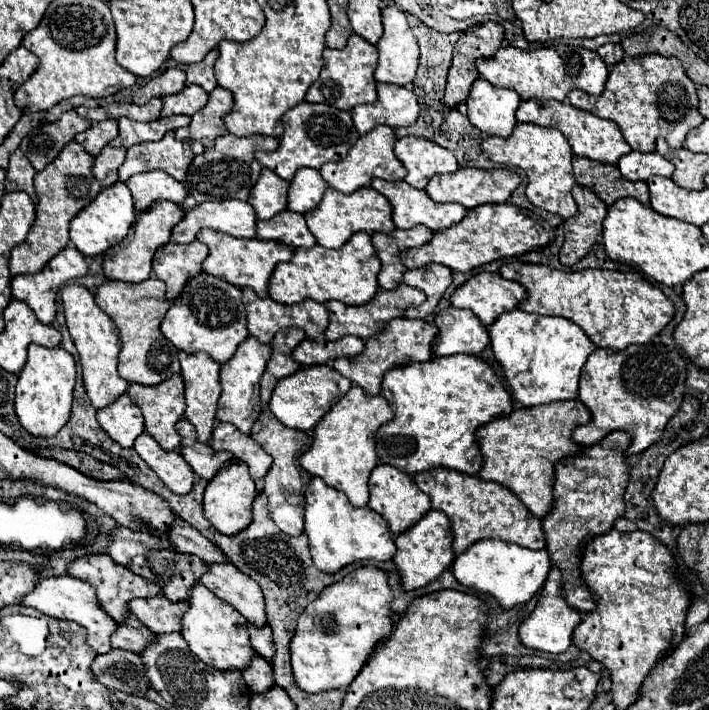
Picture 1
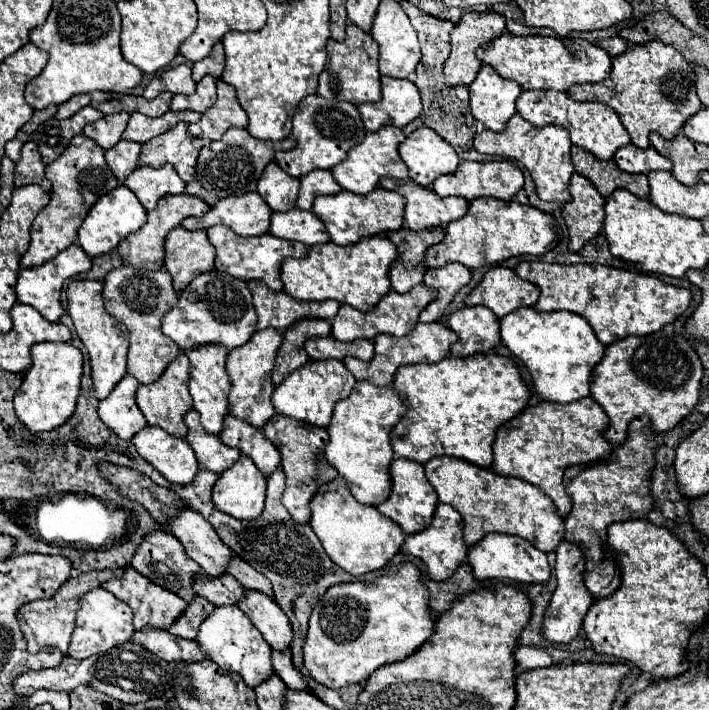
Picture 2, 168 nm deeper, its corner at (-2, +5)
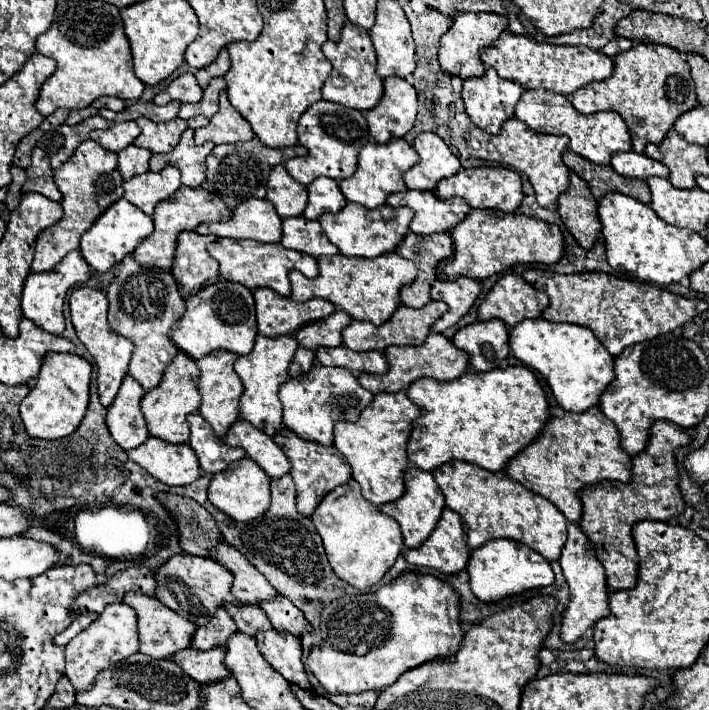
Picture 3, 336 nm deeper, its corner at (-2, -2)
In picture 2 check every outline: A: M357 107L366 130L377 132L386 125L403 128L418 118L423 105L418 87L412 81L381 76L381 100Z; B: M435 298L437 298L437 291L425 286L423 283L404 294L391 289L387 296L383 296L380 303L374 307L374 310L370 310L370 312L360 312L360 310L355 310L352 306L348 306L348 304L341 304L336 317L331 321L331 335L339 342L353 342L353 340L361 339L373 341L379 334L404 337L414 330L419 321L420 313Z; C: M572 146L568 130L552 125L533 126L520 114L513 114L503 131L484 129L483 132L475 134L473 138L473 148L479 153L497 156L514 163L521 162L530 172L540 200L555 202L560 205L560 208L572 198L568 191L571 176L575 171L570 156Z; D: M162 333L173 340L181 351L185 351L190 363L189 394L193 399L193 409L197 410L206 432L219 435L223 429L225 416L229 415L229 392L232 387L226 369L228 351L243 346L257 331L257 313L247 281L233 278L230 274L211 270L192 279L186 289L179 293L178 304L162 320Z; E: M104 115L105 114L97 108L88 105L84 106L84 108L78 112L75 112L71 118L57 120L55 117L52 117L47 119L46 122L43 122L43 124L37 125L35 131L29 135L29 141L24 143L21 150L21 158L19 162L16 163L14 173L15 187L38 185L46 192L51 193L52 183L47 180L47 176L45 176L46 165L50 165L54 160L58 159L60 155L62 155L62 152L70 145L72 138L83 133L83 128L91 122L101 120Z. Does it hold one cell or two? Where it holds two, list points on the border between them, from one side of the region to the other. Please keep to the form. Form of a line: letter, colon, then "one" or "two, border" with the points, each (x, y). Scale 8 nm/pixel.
A: one
B: one
C: one
D: two, border (228, 350), (221, 344), (212, 343), (202, 344), (185, 351)
E: two, border (29, 141), (35, 144), (45, 165)

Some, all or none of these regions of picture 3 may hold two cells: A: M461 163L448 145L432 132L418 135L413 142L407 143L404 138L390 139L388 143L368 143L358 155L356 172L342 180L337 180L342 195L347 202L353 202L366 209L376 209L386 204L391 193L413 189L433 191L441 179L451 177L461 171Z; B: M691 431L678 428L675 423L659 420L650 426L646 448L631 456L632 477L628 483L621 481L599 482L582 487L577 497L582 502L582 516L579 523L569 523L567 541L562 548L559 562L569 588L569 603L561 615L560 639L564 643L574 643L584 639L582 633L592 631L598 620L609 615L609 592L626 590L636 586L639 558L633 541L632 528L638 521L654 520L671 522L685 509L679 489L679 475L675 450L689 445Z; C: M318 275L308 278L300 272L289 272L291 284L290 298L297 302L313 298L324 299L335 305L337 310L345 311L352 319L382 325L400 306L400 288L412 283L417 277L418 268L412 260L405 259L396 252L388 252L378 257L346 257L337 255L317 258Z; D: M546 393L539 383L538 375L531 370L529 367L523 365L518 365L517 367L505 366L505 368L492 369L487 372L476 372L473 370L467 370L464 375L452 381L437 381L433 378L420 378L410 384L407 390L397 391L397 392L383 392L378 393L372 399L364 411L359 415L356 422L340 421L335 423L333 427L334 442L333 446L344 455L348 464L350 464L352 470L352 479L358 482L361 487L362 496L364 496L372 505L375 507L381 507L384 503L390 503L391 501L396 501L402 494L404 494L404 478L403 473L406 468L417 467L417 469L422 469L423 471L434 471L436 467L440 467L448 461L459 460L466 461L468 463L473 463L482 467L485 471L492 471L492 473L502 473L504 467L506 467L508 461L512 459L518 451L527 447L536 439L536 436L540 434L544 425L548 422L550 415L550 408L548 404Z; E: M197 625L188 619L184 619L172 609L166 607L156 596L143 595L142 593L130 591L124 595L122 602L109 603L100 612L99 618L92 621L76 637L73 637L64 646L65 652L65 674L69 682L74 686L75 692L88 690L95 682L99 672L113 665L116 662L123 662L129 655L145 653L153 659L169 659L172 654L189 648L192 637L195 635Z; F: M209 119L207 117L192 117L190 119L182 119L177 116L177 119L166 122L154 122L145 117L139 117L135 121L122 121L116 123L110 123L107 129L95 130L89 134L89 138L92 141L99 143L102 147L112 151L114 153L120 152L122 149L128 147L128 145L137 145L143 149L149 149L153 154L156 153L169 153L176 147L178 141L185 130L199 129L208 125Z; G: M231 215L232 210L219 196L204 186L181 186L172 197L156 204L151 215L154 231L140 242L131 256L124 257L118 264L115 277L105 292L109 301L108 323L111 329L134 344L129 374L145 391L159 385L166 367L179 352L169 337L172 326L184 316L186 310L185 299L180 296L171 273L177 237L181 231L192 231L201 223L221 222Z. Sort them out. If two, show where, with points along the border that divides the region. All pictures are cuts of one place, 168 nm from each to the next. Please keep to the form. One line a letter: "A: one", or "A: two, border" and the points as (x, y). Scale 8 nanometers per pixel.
A: two, border (411, 143), (418, 159), (402, 175), (403, 183), (407, 188)
B: two, border (577, 524), (593, 547), (595, 556), (603, 567), (605, 584), (609, 591)
C: one
D: two, border (406, 390), (407, 396), (420, 409), (419, 414), (411, 423), (405, 449), (409, 467)
E: two, border (122, 602), (127, 604), (135, 613), (139, 651)
F: two, border (135, 121), (139, 132), (133, 139), (133, 143)
G: two, border (130, 256), (146, 268), (170, 270)

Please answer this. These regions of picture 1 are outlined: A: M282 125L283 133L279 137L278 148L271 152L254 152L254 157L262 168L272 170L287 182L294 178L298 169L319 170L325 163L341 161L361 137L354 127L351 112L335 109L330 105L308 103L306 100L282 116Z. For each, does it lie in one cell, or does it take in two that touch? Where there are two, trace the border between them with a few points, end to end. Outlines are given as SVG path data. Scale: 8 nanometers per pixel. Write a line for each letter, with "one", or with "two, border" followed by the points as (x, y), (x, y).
A: one

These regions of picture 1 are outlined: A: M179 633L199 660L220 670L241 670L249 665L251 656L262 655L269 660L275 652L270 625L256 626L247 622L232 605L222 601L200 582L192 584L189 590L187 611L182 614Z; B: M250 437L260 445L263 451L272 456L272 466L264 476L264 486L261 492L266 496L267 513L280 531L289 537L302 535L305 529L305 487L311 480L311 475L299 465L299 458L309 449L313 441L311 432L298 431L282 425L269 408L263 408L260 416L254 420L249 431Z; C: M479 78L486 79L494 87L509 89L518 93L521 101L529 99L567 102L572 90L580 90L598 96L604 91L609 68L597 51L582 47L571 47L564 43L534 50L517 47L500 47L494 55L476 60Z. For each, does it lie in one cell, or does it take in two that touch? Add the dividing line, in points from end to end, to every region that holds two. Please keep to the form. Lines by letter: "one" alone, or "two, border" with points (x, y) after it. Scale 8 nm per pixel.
A: two, border (247, 622), (246, 633), (255, 653)
B: one
C: one

